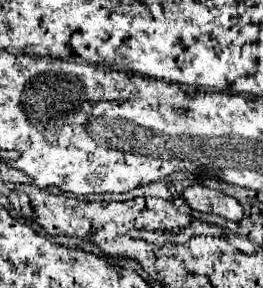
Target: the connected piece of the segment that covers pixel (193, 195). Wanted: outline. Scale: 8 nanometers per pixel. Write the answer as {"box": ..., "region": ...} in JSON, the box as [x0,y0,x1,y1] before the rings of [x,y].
{"box":[184,183,244,223],"region":[[[200,183],[188,187],[184,191],[184,199],[196,211],[216,213],[216,215],[220,215],[220,217],[224,217],[228,221],[234,221],[234,223],[238,223],[242,219],[242,215],[244,215],[242,205],[234,197],[230,197],[230,195],[226,195],[222,191],[208,189],[208,187],[200,185]]]}

